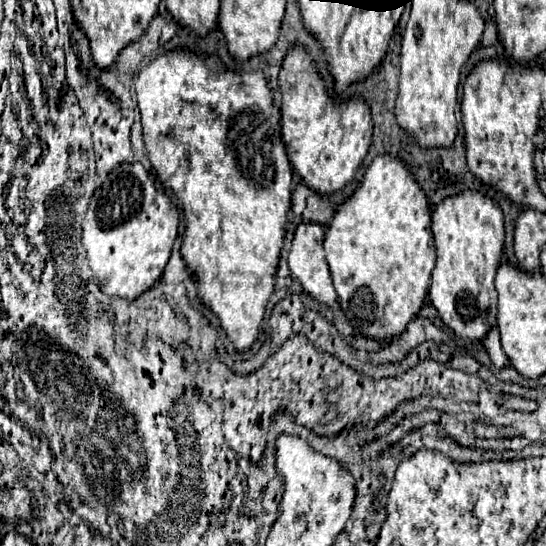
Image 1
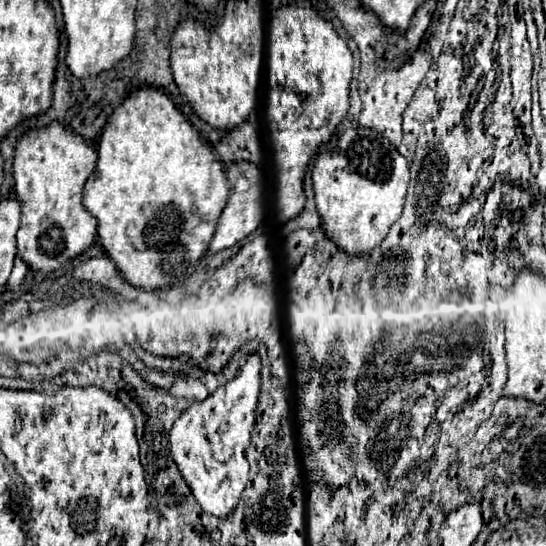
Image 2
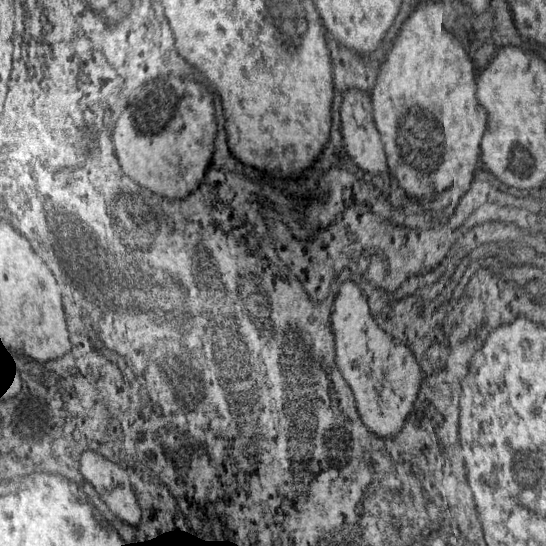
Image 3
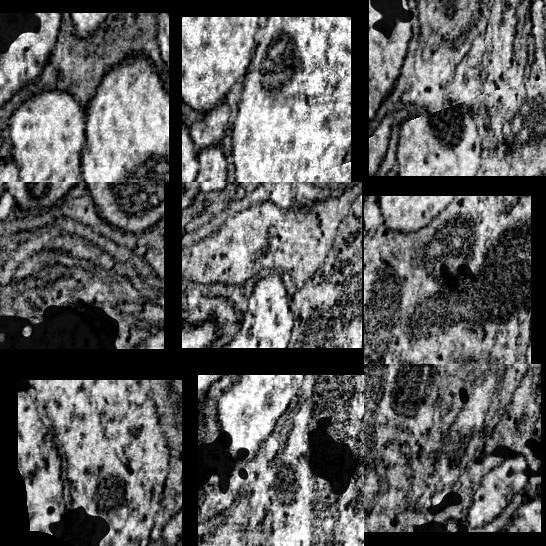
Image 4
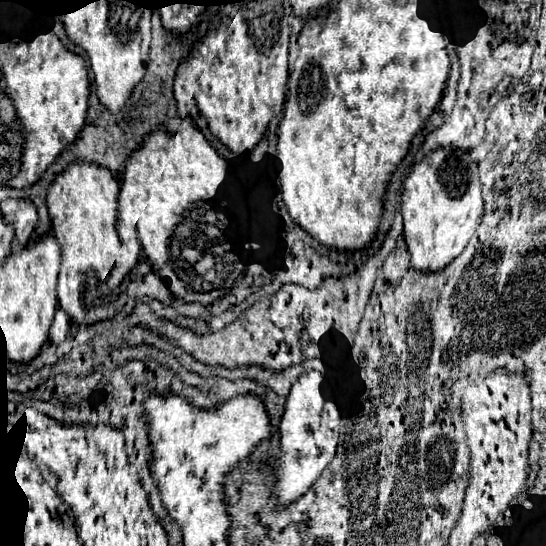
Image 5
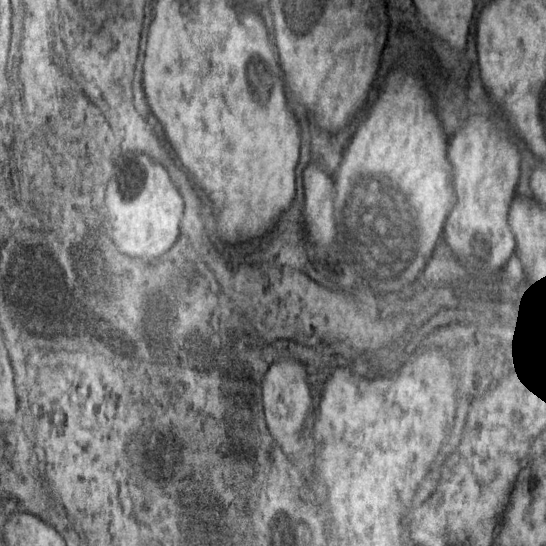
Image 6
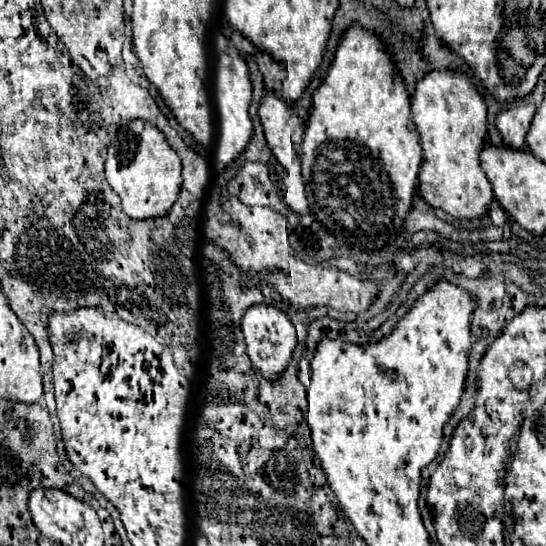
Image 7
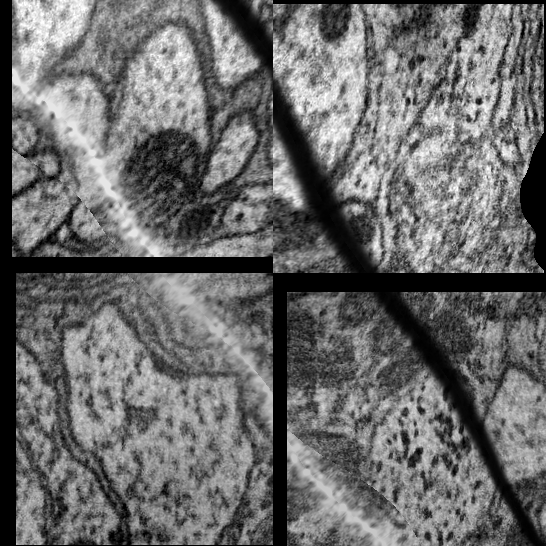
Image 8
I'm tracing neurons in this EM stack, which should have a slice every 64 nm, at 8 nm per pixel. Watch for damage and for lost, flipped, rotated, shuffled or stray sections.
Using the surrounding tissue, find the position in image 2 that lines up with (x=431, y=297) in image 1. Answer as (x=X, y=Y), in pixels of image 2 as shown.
(x=94, y=241)

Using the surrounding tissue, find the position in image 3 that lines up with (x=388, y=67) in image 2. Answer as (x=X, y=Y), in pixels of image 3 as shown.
(x=123, y=13)

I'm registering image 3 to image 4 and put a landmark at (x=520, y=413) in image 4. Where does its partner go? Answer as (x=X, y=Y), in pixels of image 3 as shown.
(x=87, y=414)

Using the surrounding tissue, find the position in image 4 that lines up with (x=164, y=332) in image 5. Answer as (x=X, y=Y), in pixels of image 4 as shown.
(x=92, y=250)

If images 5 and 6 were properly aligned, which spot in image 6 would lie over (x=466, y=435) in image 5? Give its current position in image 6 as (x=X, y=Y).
(x=110, y=429)

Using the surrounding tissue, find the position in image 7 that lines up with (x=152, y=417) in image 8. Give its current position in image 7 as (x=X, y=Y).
(x=397, y=383)

